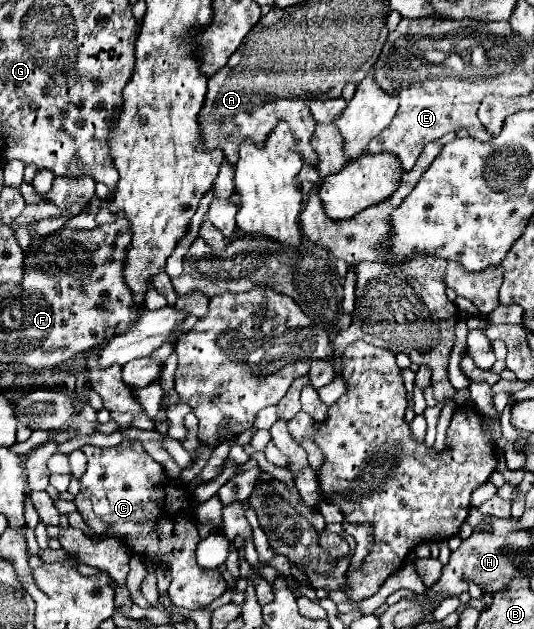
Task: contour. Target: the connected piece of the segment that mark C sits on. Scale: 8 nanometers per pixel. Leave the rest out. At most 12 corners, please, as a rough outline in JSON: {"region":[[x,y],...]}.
{"region":[[141,442],[87,444],[73,502],[97,534],[171,572],[197,610],[225,592],[195,562],[189,490]]}

